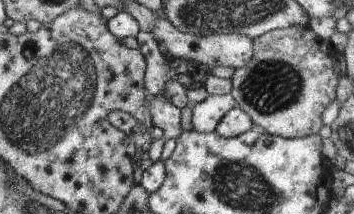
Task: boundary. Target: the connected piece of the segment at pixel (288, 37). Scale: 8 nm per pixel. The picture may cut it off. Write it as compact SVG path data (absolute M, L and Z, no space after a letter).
M295 24L286 28L279 28L276 30L269 30L256 38L252 38L254 52L251 59L244 65L239 66L233 73L232 78L232 88L230 94L235 98L236 105L239 106L249 117L252 119L252 123L263 129L272 136L281 136L284 138L304 138L307 136L312 136L319 133L319 129L323 127L323 122L321 122L321 113L324 109L336 99L335 90L338 84L338 76L335 73L335 53L336 49L331 46L328 40L324 40L316 35L308 26L301 24Z

